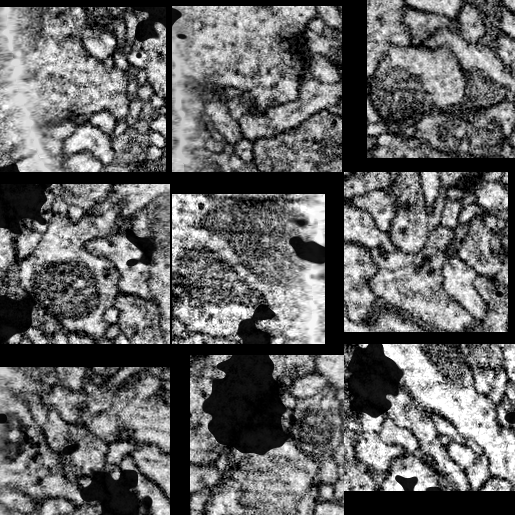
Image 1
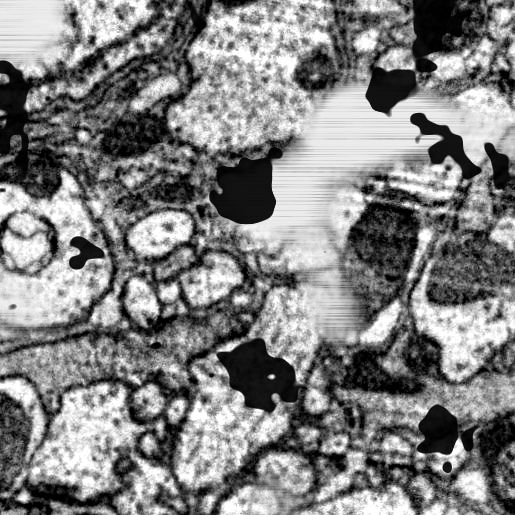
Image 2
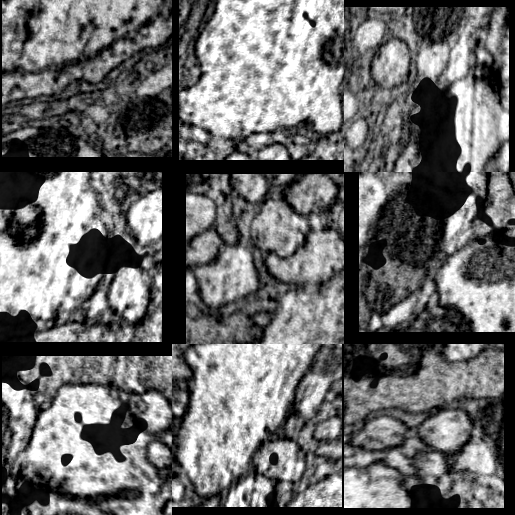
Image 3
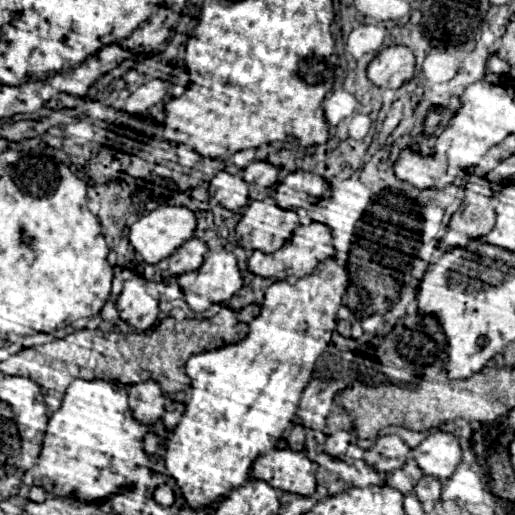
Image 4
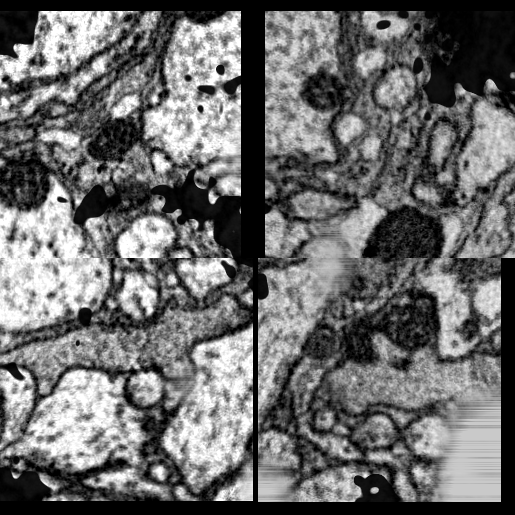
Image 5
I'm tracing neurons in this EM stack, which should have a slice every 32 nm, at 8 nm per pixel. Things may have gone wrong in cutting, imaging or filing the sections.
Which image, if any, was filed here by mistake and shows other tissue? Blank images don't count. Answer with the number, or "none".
1

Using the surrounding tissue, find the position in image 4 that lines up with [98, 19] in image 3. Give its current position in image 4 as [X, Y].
[82, 27]

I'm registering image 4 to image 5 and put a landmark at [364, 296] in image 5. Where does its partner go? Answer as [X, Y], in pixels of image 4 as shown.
[373, 312]

